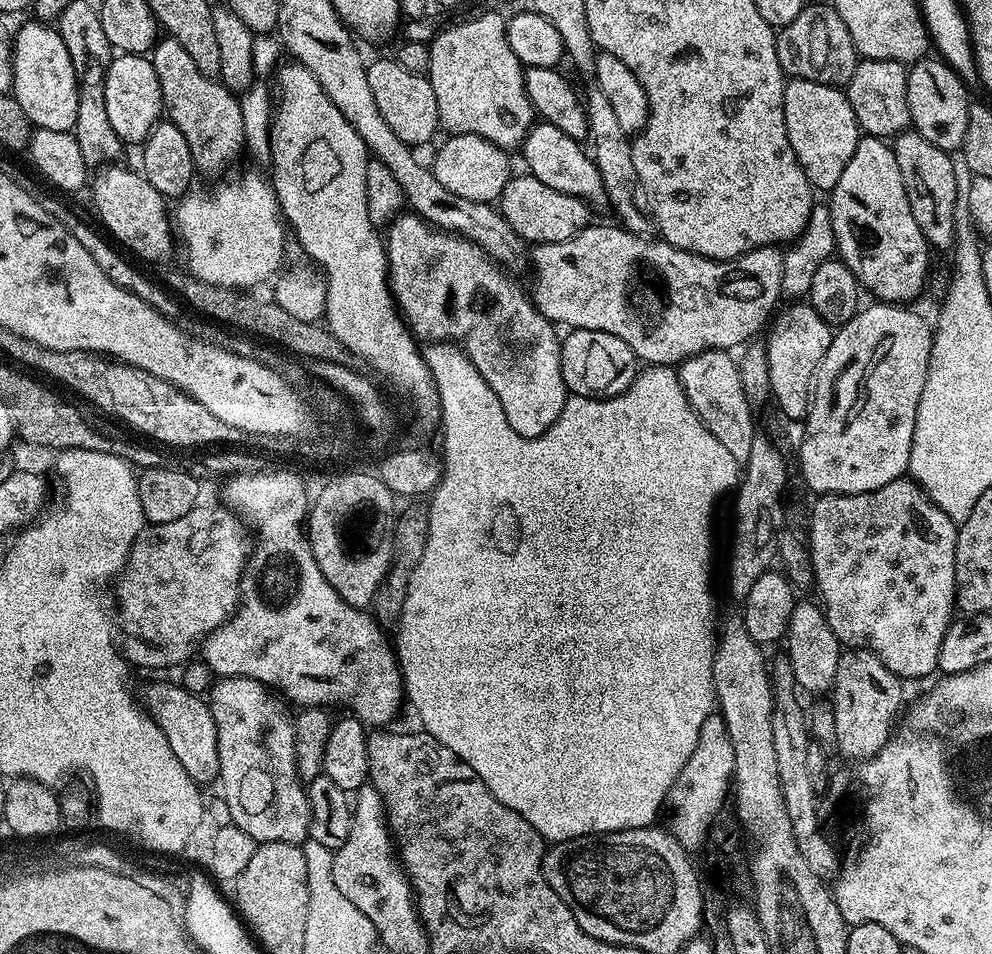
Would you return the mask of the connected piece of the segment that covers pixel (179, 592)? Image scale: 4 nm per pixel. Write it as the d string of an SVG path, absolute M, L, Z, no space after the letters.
M197 506L190 514L178 518L178 522L145 527L134 542L128 563L114 588L118 628L122 633L122 651L129 665L177 669L187 665L201 651L204 639L231 616L235 616L240 606L240 581L248 567L249 555L248 529L239 518L233 518L220 506Z

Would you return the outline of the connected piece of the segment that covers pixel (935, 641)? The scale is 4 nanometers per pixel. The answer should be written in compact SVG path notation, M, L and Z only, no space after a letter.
M901 478L866 494L849 496L821 495L812 508L812 521L808 524L806 547L812 556L812 569L816 575L815 591L820 592L824 617L830 622L830 630L840 639L845 649L865 648L889 668L895 676L908 680L920 680L931 672L937 671L938 650L942 647L942 638L954 619L956 607L956 571L954 570L954 550L956 549L957 521L950 519L911 478Z

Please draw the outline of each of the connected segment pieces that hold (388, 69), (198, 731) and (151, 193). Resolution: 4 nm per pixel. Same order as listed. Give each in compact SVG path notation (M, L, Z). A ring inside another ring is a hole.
M394 58L376 60L367 65L370 90L374 90L374 102L378 102L378 110L382 110L382 118L386 118L386 126L402 138L409 146L424 144L440 128L438 102L434 98L434 86L430 86L427 75L410 74Z
M179 683L152 684L142 695L142 704L155 724L166 734L174 750L174 758L182 762L182 770L198 786L205 786L217 779L219 770L218 730L204 696L190 694Z
M120 166L99 169L92 184L92 200L101 222L108 227L107 235L144 260L166 259L172 252L172 244L174 248L174 232L170 227L170 208L164 205L167 204L165 197L160 196L139 171L116 167Z

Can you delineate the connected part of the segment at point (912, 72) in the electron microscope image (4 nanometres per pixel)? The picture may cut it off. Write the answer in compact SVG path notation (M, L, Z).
M921 58L908 68L906 82L906 102L910 106L911 127L926 142L934 142L946 153L952 154L963 149L966 138L966 122L968 121L969 89L951 66L940 58L928 60Z

